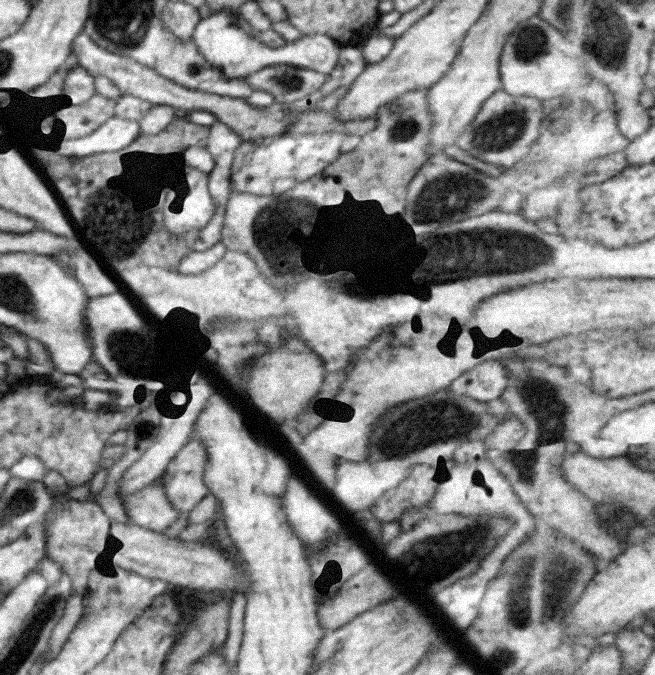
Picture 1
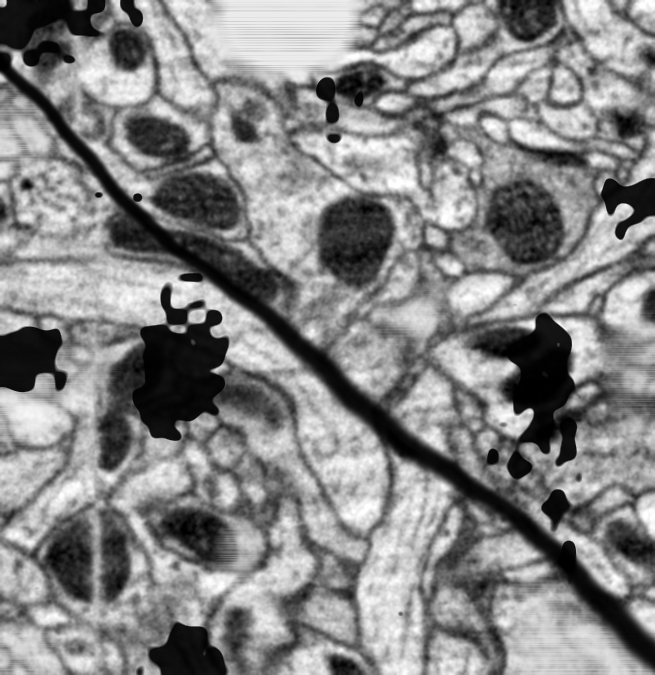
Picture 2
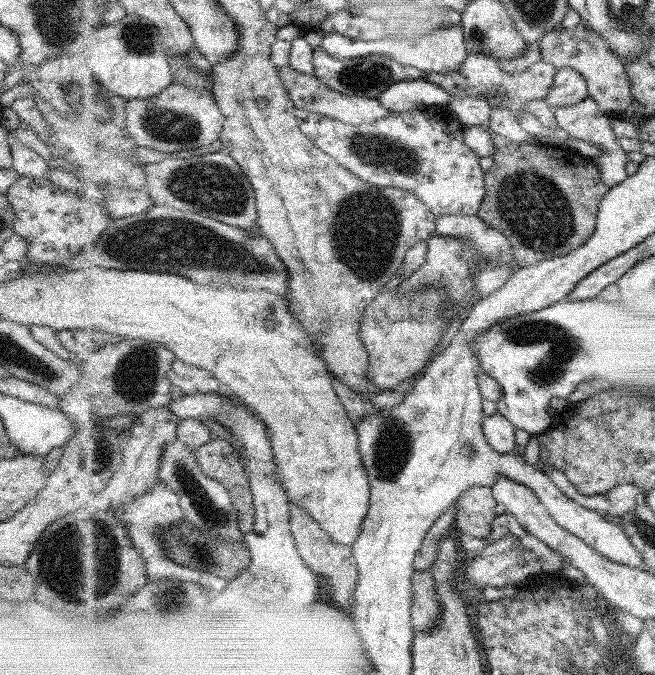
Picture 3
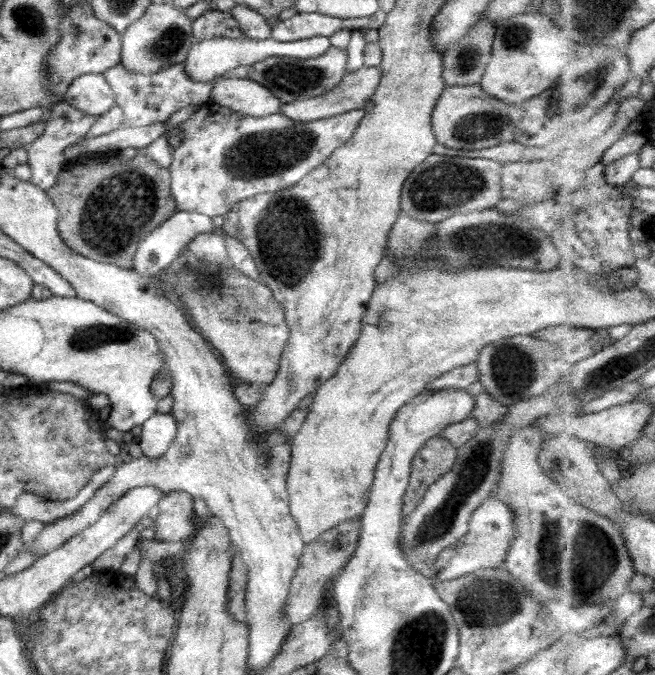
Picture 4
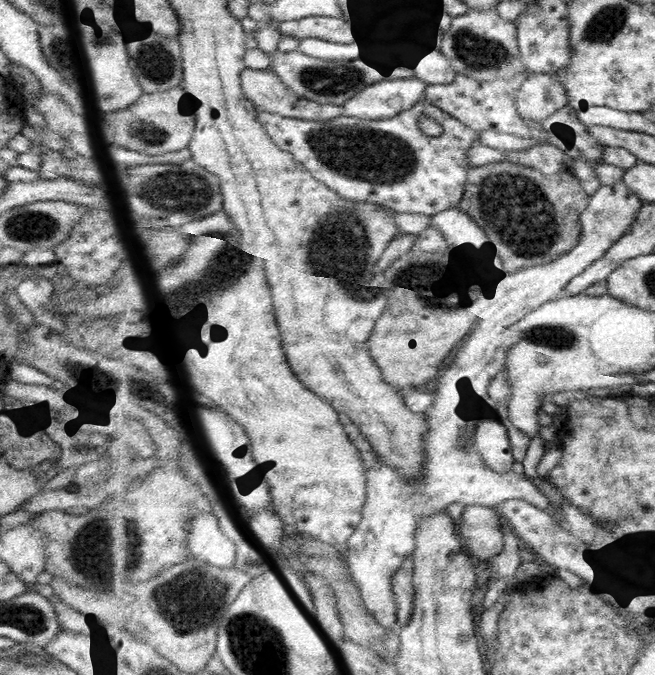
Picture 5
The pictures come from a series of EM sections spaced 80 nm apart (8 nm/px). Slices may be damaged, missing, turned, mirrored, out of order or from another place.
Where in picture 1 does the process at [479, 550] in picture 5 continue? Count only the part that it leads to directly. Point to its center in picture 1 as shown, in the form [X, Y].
[181, 484]

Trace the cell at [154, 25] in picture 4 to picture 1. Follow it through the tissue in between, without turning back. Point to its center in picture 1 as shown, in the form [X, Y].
[177, 19]

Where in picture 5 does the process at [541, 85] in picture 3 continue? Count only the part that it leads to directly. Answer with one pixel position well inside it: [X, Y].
[482, 105]

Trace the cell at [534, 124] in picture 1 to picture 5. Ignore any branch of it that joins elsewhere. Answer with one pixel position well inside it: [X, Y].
[158, 123]

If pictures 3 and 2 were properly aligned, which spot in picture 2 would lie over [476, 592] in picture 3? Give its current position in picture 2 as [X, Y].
[493, 573]

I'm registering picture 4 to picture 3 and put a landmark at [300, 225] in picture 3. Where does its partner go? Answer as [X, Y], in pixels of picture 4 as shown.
[354, 225]

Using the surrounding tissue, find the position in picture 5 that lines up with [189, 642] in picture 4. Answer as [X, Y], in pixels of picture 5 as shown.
[458, 654]

